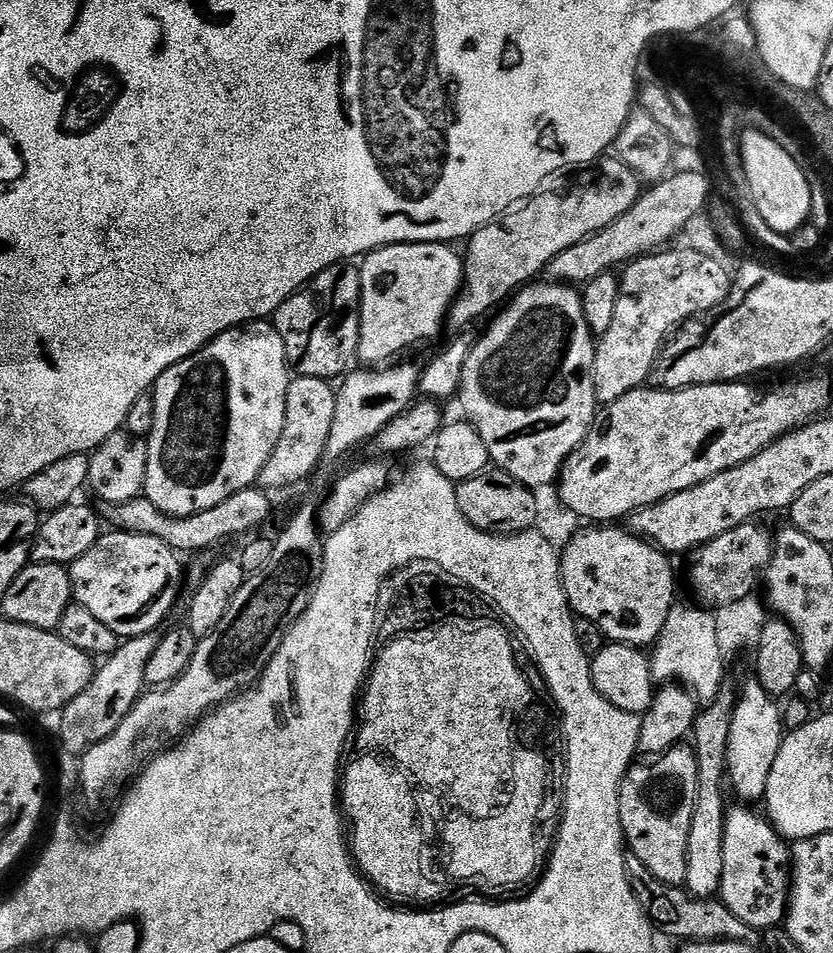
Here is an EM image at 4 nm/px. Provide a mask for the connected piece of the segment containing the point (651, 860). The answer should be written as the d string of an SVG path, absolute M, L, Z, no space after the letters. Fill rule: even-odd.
M677 746L651 762L644 762L648 764L640 763L633 763L620 787L620 825L627 847L655 880L673 886L683 885L686 876L686 838L690 838L690 822L696 809L695 799L690 797L700 785L695 751L688 746Z

